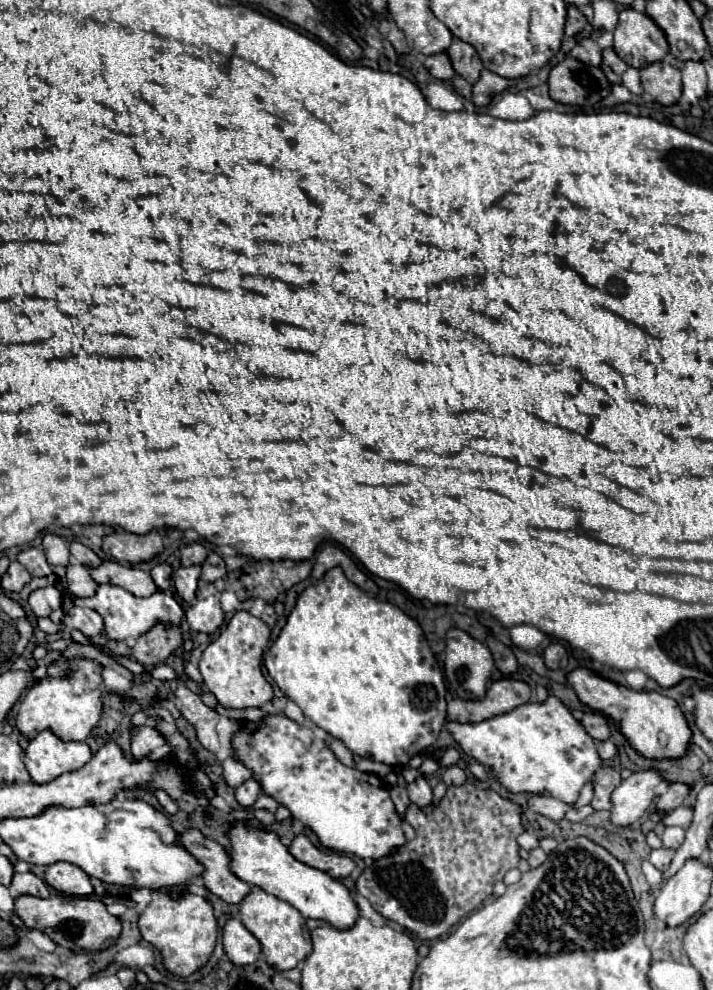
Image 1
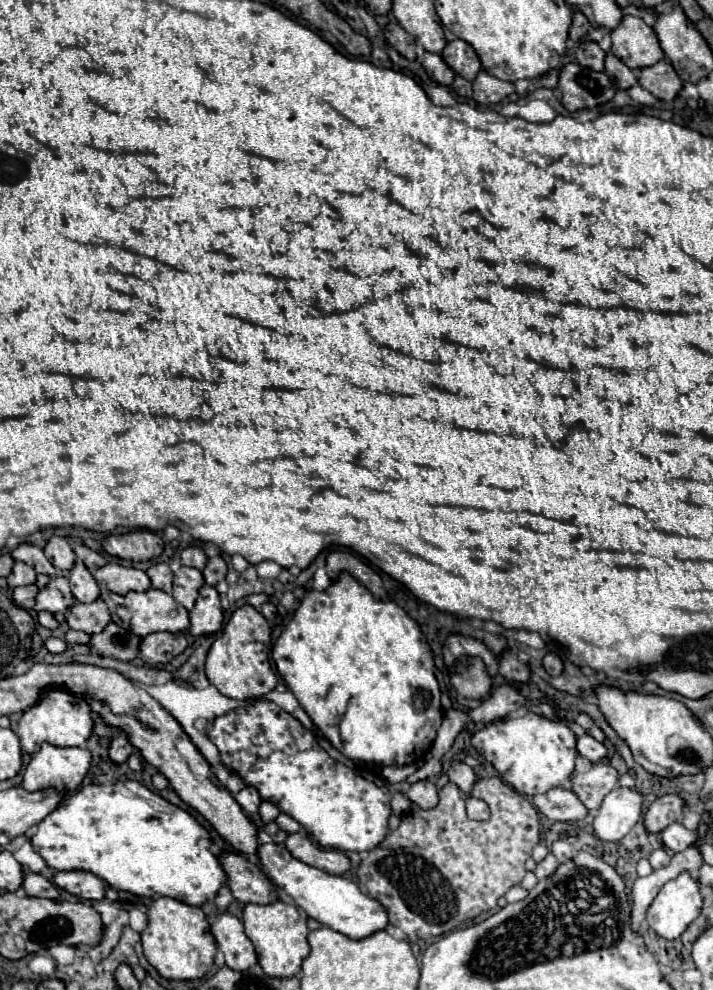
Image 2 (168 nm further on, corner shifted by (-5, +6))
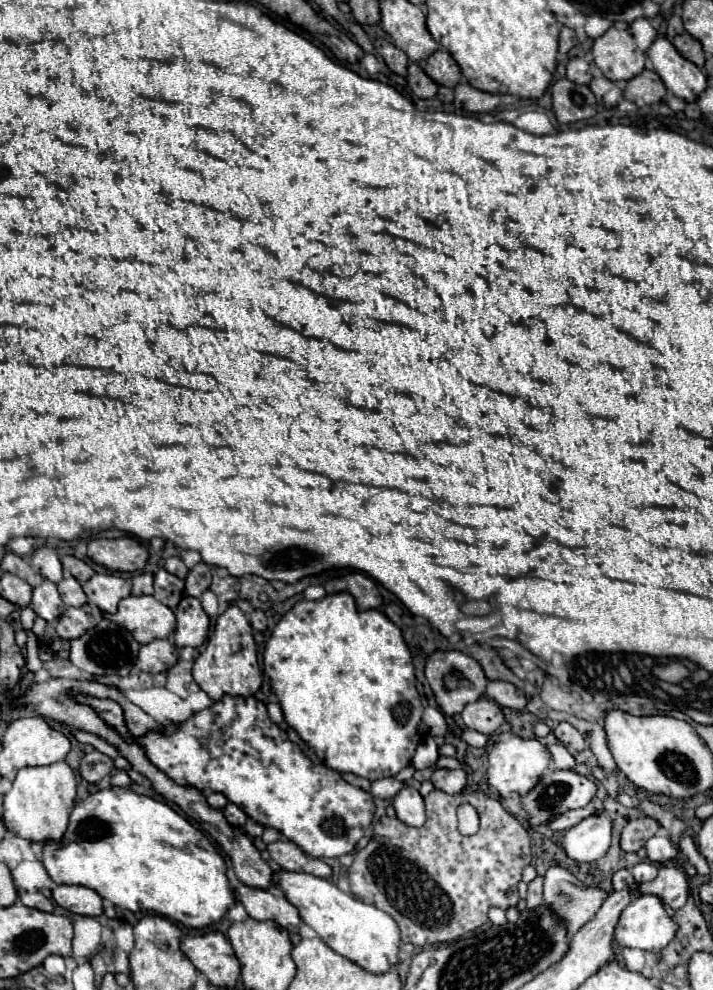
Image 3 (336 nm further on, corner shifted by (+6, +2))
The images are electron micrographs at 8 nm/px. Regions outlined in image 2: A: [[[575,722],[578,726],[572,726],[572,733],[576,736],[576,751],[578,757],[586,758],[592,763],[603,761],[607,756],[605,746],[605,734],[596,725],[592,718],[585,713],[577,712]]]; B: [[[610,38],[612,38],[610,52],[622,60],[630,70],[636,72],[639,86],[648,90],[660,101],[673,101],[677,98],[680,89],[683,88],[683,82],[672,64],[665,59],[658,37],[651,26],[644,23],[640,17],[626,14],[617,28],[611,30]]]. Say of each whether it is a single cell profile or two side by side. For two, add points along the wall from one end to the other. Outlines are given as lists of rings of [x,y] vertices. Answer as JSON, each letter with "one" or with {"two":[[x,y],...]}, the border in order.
{"A":{"two":[[577,726],[580,726],[602,743]]},"B":{"two":[[664,59],[660,59],[652,65],[641,67],[636,72]]}}

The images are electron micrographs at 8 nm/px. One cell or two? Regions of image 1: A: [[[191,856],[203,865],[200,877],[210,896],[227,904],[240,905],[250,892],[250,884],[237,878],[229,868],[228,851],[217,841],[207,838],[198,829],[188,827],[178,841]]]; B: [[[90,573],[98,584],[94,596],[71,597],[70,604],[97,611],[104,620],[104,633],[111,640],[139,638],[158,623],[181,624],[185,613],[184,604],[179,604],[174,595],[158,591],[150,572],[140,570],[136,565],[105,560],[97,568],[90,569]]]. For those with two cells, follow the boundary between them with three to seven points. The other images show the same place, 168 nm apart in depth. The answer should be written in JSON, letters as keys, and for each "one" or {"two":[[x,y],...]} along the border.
{"A":"one","B":{"two":[[98,585],[105,582],[120,585],[137,596],[147,596],[158,591]]}}

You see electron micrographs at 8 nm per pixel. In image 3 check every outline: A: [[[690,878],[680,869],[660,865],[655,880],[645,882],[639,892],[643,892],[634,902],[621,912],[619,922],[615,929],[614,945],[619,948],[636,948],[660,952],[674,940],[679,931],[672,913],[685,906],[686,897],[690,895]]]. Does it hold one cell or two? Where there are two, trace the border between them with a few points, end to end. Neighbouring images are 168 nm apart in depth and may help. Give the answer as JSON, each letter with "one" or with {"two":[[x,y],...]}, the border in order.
{"A":{"two":[[643,894],[654,893],[673,911]]}}

